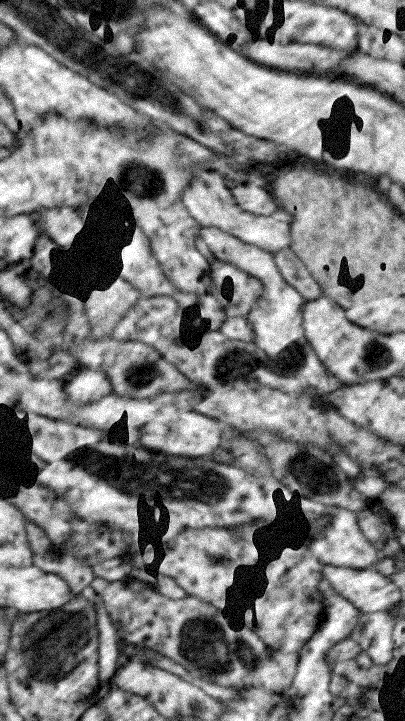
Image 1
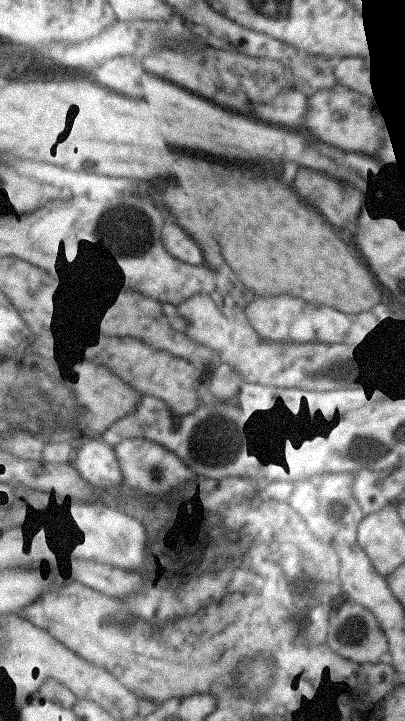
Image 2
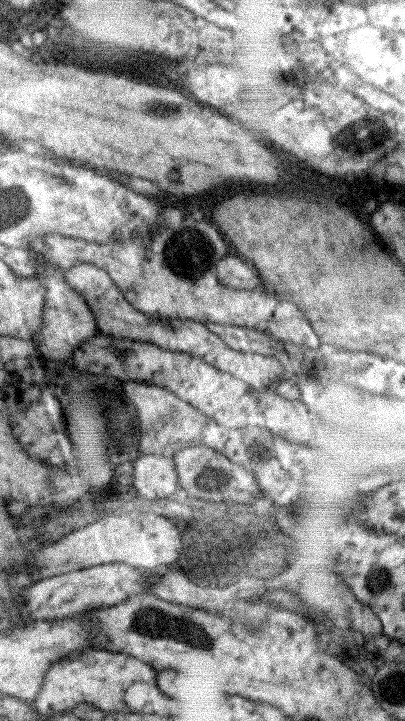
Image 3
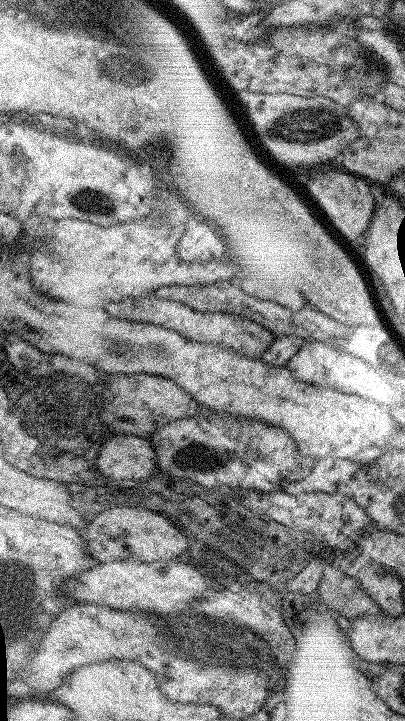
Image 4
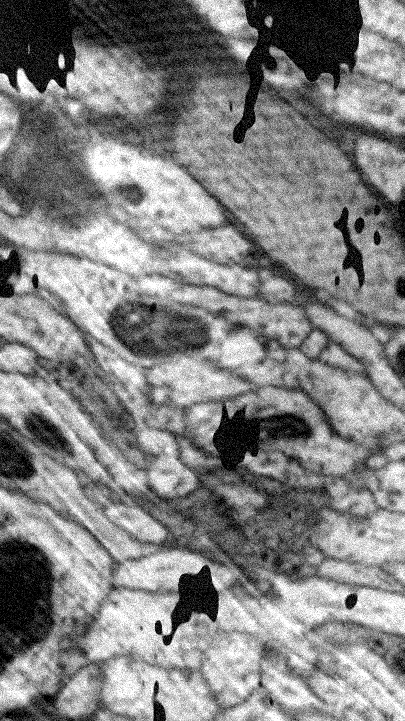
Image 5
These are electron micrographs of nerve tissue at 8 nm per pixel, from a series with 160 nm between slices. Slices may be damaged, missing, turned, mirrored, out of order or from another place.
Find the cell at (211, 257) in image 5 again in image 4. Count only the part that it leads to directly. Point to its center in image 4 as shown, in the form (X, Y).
(200, 245)

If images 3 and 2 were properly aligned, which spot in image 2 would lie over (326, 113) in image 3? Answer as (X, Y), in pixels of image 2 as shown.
(240, 71)

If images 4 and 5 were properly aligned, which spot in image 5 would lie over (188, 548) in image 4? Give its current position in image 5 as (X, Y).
(179, 536)

